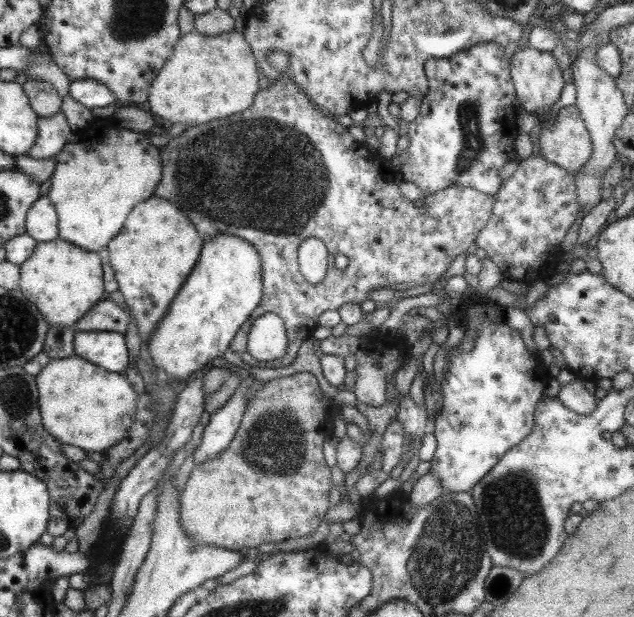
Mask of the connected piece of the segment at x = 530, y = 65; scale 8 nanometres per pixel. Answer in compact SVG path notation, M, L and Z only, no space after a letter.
M524 47L515 50L510 57L512 63L512 80L517 92L517 100L521 103L521 109L526 113L541 119L541 115L549 110L551 105L558 103L559 91L563 87L561 71L550 53L543 53L533 47Z

